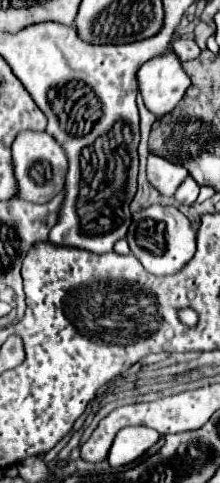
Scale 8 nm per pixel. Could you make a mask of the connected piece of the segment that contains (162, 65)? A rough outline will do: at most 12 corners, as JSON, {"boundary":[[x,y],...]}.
{"boundary":[[173,52],[145,62],[137,80],[147,110],[171,112],[191,84]]}

